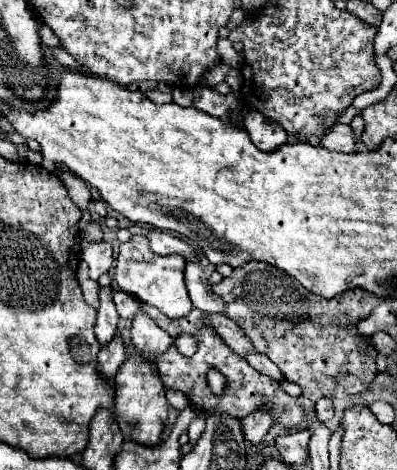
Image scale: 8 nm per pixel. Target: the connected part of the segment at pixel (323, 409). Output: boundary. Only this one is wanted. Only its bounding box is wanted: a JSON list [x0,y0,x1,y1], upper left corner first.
[316,398,334,422]

